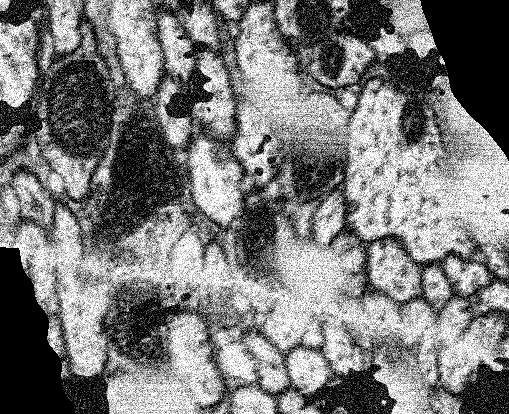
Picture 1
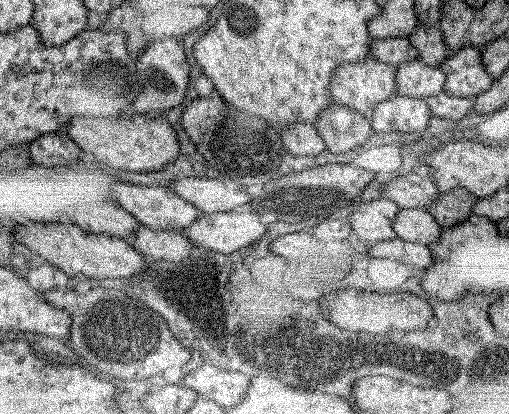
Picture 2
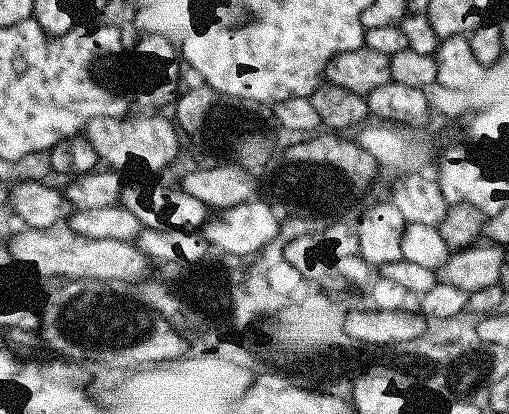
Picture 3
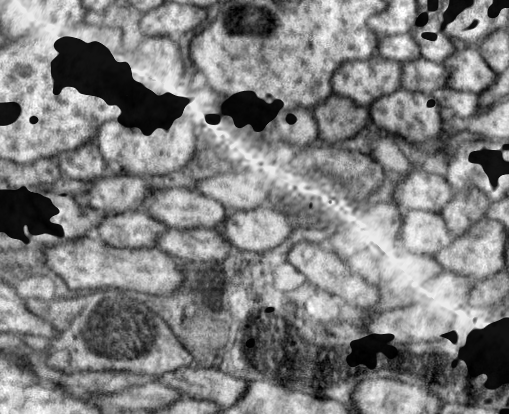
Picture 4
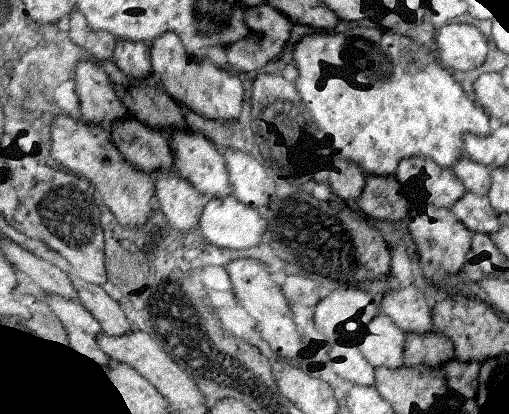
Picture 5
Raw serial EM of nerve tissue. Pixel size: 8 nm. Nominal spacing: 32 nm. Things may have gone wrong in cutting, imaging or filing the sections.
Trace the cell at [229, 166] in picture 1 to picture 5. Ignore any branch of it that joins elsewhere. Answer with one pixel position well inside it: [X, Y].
[232, 227]

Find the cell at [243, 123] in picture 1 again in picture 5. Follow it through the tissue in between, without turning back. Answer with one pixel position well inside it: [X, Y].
[252, 184]

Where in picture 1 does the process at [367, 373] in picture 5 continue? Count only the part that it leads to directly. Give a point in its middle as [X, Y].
[273, 380]

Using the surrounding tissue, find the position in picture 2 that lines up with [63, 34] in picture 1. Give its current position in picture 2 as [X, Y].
[56, 325]

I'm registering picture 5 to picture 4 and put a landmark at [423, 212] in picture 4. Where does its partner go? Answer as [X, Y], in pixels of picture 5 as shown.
[390, 323]

